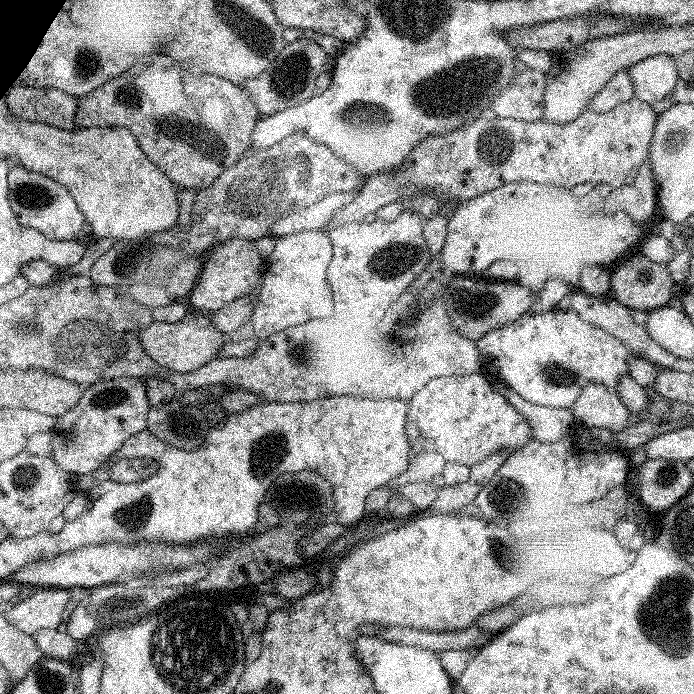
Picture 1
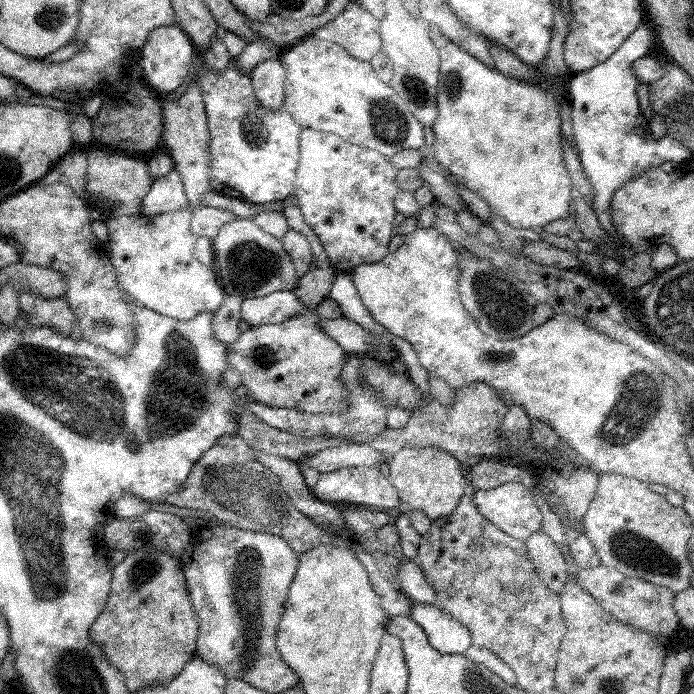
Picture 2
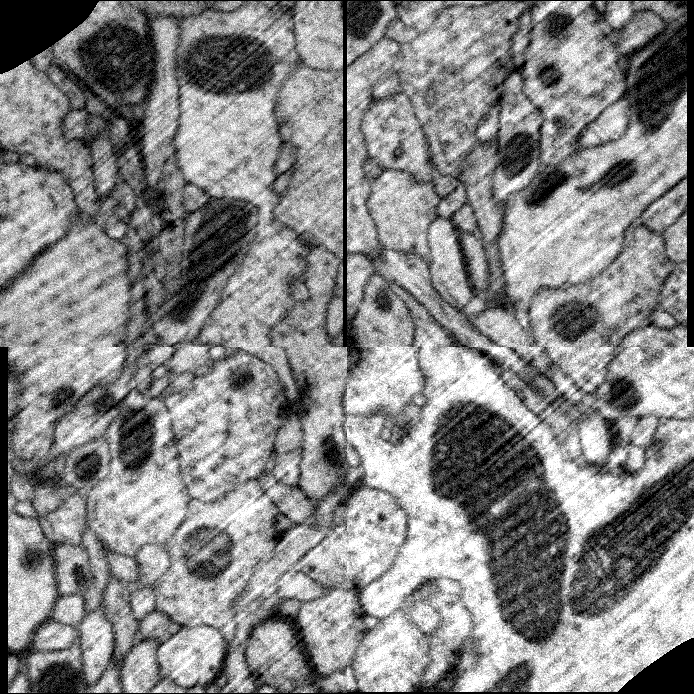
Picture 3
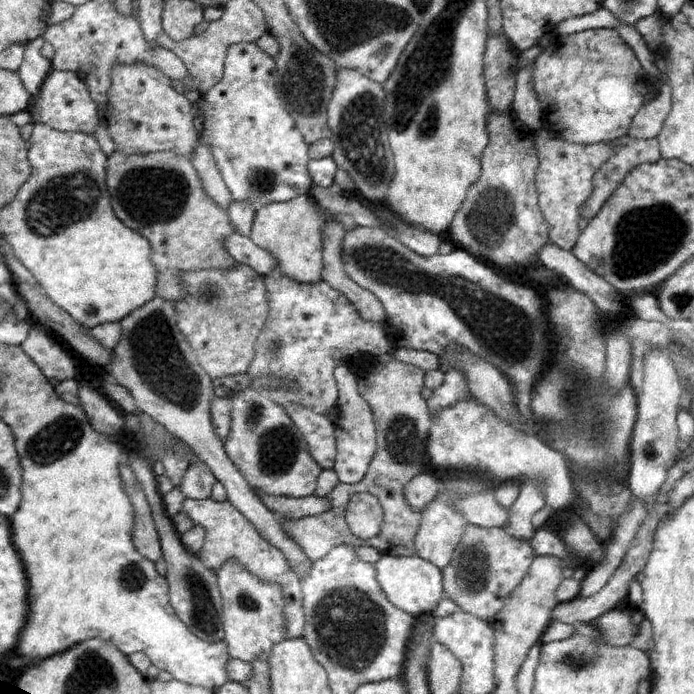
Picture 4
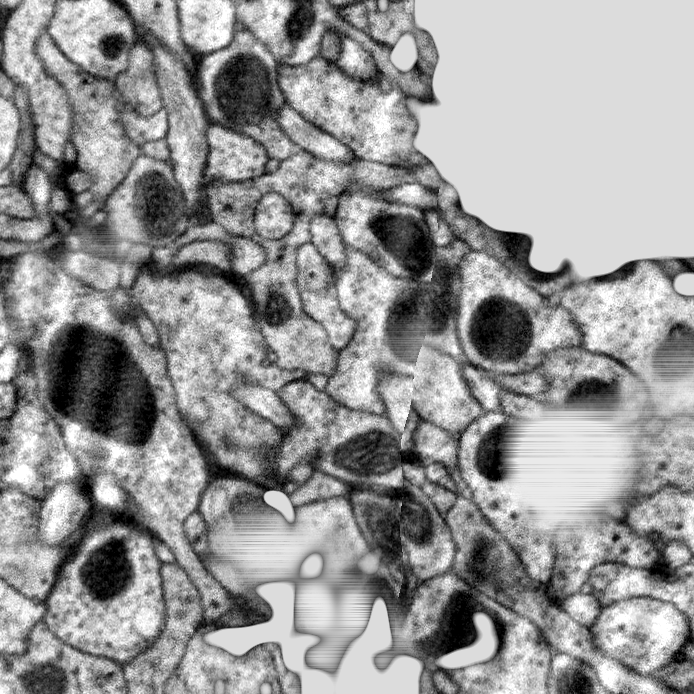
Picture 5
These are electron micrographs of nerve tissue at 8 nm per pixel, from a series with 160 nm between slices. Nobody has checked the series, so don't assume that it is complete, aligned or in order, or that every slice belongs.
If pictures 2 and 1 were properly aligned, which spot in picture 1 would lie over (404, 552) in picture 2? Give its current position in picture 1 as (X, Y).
(143, 288)

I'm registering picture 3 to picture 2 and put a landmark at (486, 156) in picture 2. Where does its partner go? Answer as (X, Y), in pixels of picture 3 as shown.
(107, 329)

